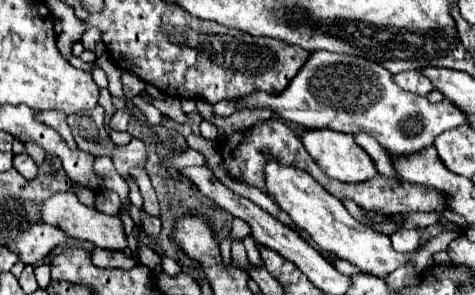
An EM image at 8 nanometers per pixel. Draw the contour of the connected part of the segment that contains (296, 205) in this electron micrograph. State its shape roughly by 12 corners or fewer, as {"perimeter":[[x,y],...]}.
{"perimeter":[[266,166],[266,190],[322,250],[386,278],[432,266],[458,236],[444,230],[416,252],[354,220],[298,168]]}

